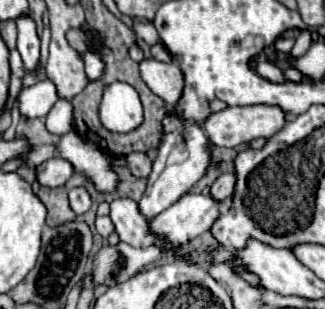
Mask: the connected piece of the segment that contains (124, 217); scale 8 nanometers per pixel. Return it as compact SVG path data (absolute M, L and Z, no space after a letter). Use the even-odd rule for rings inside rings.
M116 199L110 203L110 219L116 227L120 241L130 243L134 247L146 247L146 243L154 243L150 235L146 235L148 221L142 219L138 211L138 203L132 199Z

